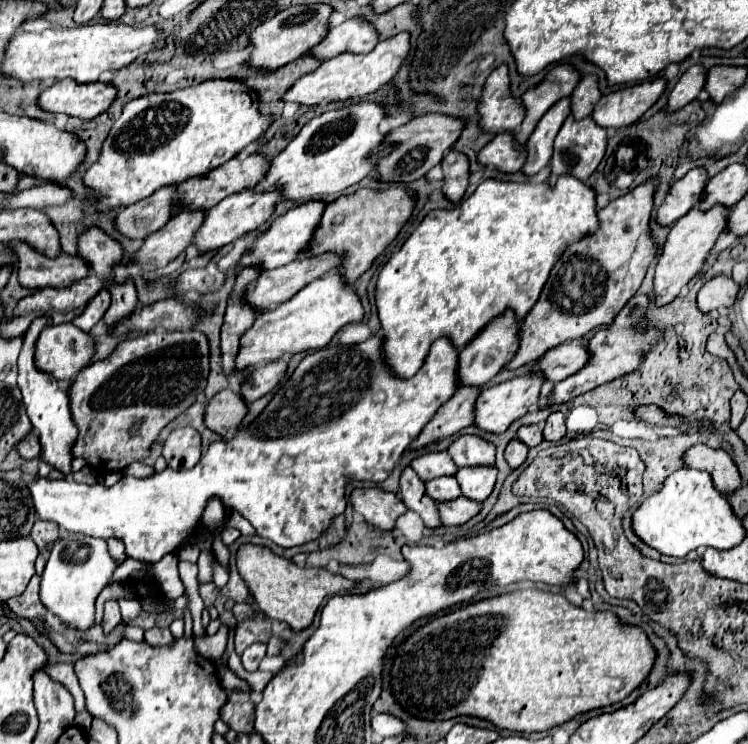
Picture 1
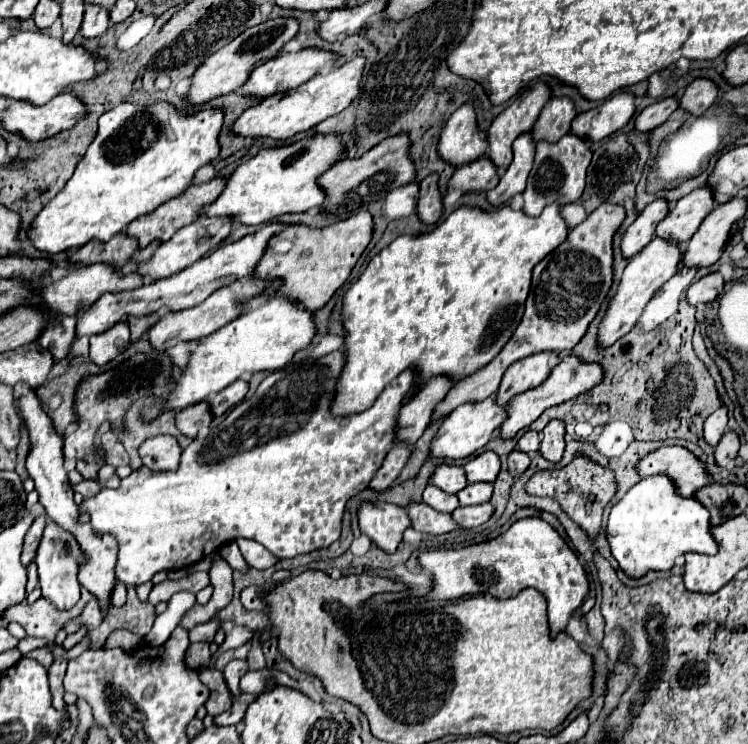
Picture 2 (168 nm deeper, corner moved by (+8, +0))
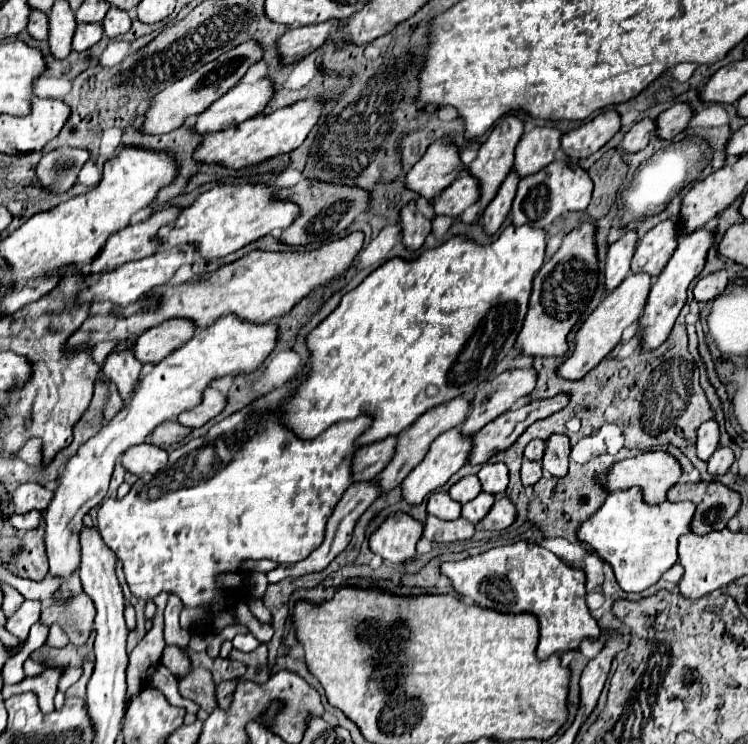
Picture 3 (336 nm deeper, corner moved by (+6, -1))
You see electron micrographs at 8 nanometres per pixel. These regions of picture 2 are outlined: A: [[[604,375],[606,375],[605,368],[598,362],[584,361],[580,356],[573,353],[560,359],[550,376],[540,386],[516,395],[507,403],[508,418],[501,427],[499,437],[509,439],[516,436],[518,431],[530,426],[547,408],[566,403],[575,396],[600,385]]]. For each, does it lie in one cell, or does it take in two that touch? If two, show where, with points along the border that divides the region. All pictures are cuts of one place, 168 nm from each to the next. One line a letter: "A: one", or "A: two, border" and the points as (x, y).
A: one

